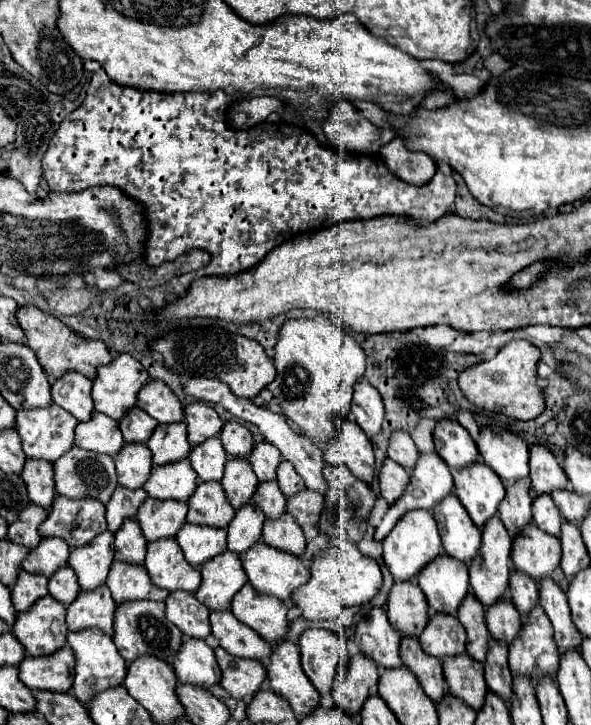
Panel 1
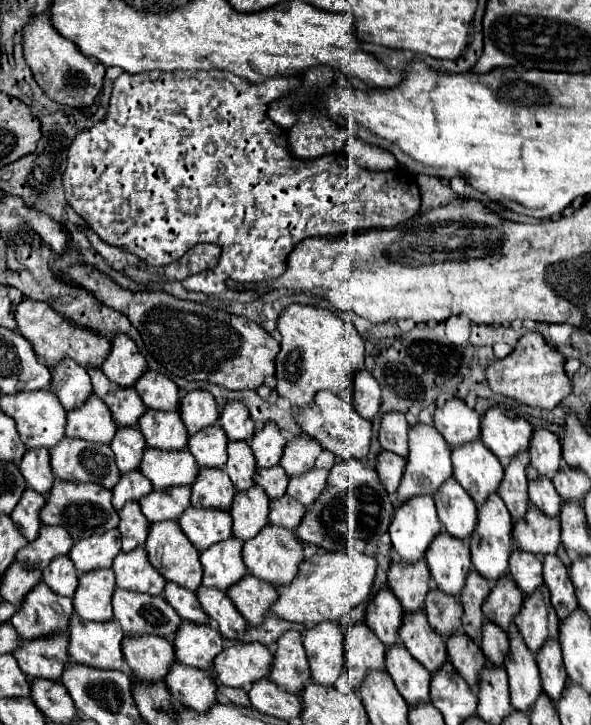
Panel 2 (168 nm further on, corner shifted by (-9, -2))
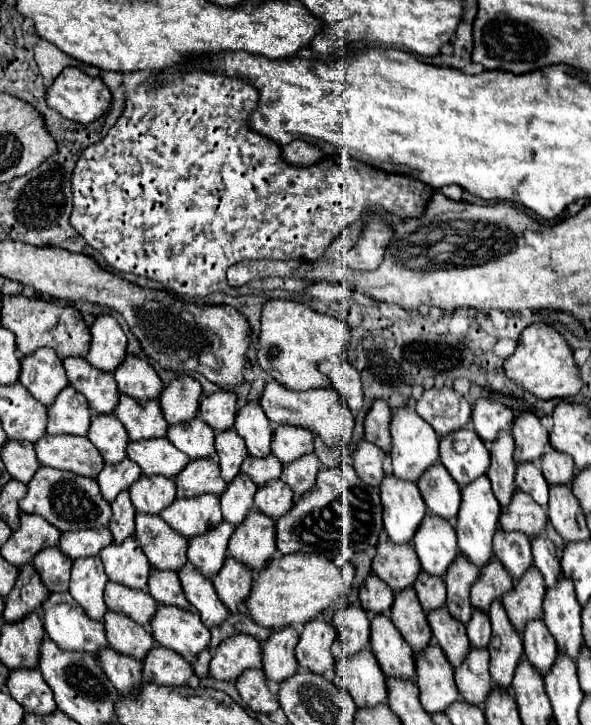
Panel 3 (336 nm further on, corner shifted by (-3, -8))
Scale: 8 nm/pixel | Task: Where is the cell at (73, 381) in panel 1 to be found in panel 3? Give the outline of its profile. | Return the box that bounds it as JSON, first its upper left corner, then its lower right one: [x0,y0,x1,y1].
[19,348,69,406]

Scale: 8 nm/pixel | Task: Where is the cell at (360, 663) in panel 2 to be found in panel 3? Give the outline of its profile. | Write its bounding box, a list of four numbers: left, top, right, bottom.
[332,604,369,656]

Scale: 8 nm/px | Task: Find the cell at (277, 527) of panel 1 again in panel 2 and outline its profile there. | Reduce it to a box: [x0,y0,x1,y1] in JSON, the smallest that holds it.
[269,494,305,530]

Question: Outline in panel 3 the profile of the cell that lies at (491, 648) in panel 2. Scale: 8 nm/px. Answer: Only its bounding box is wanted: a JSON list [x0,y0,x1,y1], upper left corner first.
[467,610,491,648]

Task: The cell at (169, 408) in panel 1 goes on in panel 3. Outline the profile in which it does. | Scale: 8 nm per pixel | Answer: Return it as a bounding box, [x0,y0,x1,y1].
[115,354,163,402]

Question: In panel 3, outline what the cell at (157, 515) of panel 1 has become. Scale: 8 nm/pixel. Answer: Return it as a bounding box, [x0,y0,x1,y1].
[129,476,175,514]

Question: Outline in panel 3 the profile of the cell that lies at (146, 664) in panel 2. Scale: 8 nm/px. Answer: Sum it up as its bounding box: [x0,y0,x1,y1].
[103,612,155,660]

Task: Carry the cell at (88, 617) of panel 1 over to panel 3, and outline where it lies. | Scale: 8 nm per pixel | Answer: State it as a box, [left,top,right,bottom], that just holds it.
[69,556,109,620]

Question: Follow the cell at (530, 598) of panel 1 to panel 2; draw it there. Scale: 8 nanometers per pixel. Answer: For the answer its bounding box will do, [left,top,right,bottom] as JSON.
[509,550,543,596]

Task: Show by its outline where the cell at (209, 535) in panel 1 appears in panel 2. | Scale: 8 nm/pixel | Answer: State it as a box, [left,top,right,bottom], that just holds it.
[179,506,233,552]

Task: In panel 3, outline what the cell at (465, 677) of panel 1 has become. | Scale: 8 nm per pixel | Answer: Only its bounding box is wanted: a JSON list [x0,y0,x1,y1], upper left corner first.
[427,608,471,668]

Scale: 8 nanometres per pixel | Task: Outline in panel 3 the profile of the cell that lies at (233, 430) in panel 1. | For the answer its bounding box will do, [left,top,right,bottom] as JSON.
[199,390,237,432]

